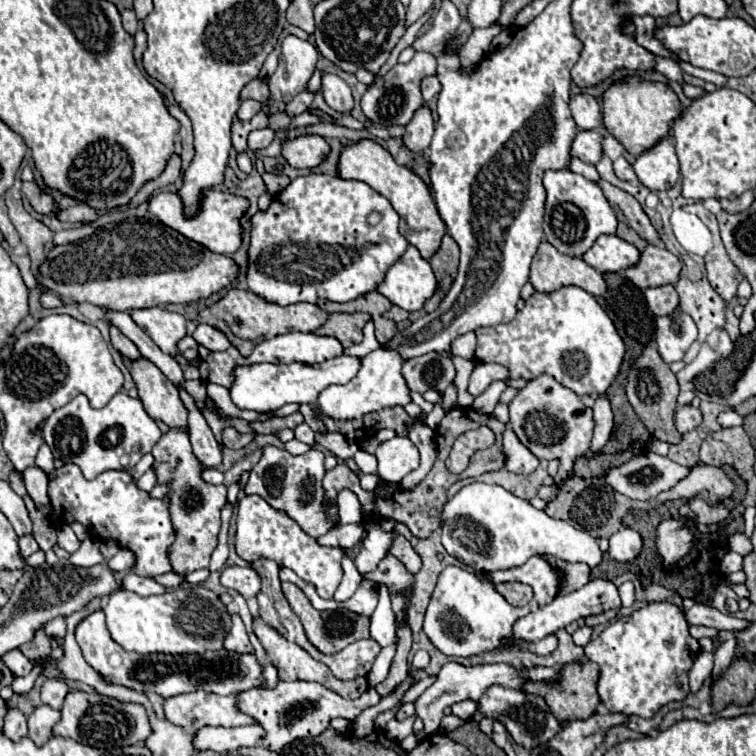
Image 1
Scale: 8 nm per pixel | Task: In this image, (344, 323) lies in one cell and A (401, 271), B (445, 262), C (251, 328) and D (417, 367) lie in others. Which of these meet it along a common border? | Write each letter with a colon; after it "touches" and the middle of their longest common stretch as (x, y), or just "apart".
A: apart
B: apart
C: touches (321, 324)
D: apart

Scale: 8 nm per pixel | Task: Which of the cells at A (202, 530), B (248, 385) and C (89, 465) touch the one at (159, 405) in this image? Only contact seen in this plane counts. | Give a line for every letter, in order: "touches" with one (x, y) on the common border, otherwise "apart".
A: touches (179, 428)
B: apart
C: touches (145, 410)

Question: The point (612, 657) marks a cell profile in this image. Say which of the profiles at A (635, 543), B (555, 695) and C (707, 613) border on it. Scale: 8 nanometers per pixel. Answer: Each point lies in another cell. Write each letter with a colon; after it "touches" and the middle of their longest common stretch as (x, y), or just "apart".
A: apart
B: touches (598, 678)
C: touches (683, 615)

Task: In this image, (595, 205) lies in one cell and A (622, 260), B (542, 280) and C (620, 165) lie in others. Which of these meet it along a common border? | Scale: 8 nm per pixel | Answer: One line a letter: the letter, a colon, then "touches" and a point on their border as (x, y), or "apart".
A: touches (595, 240)
B: touches (559, 250)
C: apart

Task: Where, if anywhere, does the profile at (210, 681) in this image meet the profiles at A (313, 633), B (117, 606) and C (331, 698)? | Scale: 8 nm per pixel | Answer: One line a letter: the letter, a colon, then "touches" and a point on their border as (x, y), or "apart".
A: apart
B: touches (149, 652)
C: touches (249, 688)

